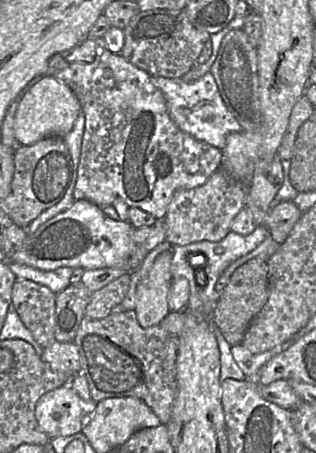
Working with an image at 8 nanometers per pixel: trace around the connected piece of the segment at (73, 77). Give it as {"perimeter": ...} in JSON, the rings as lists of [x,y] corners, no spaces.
{"perimeter":[[[104,39],[96,40],[96,53],[92,62],[74,62],[55,75],[72,89],[85,117],[73,198],[111,205],[119,215],[117,221],[128,222],[129,208],[139,208],[162,220],[176,190],[201,186],[221,168],[222,150],[179,129],[169,115],[163,92],[152,80],[155,76],[135,67],[120,53],[109,51]]]}

